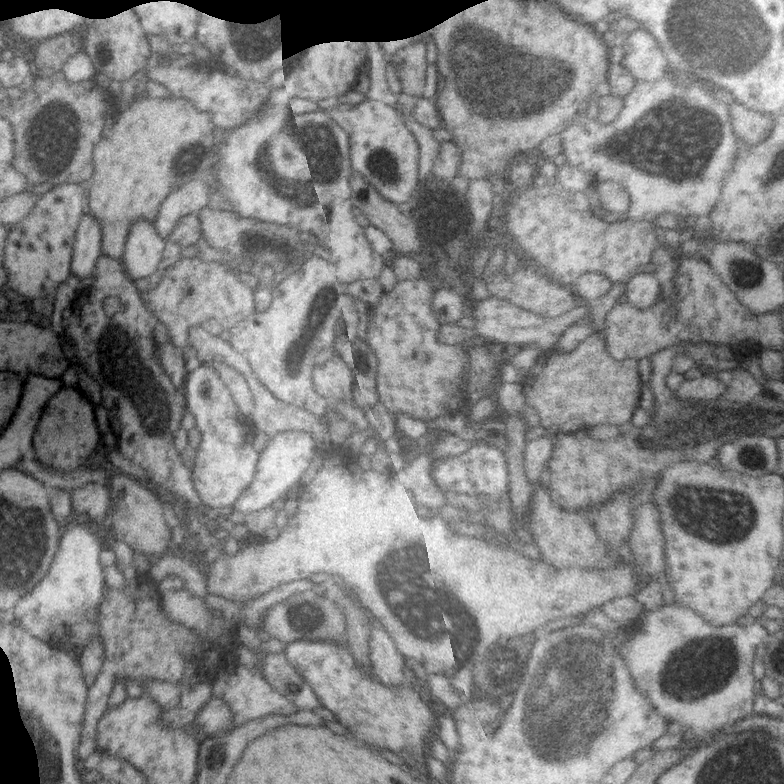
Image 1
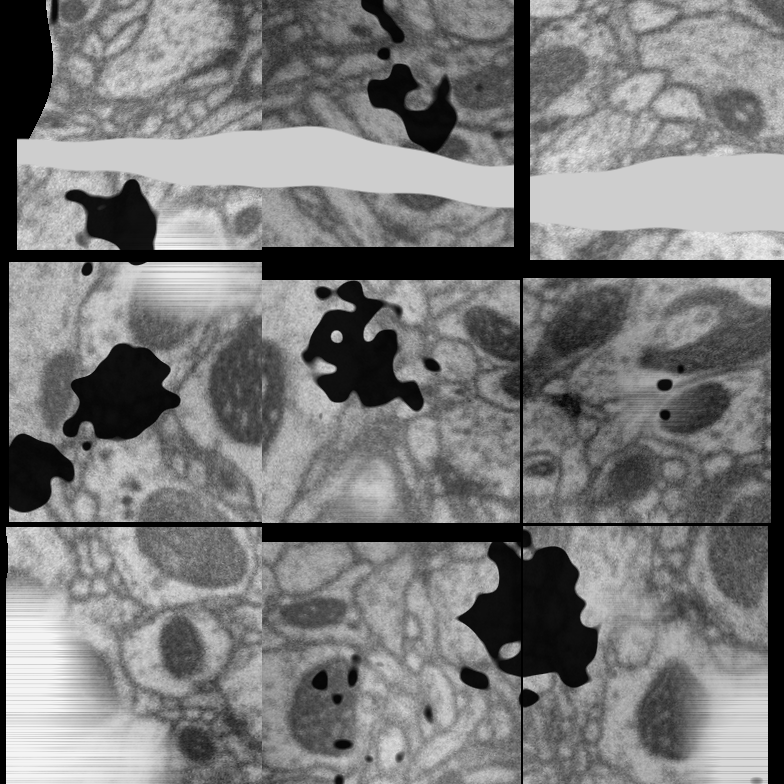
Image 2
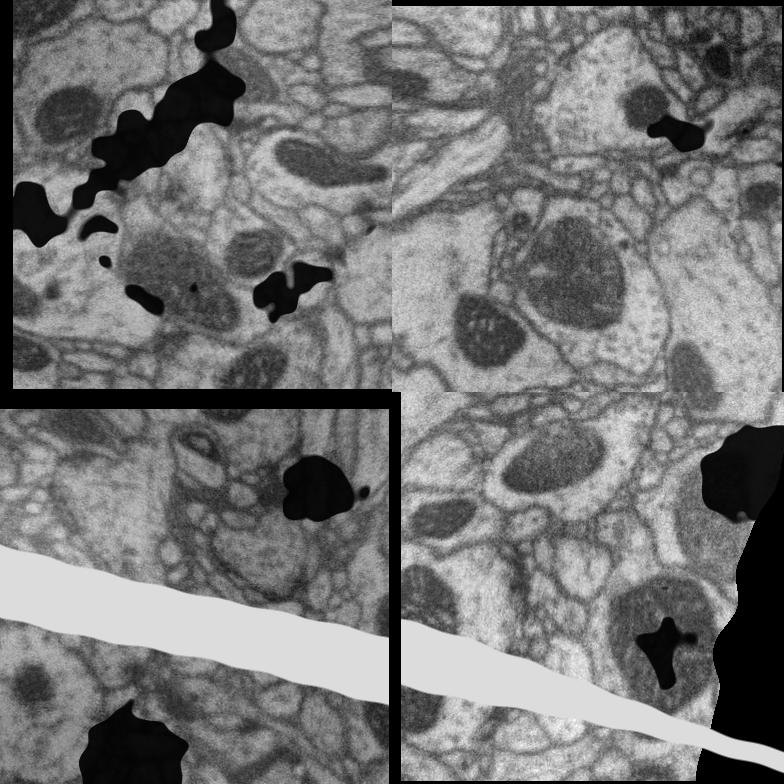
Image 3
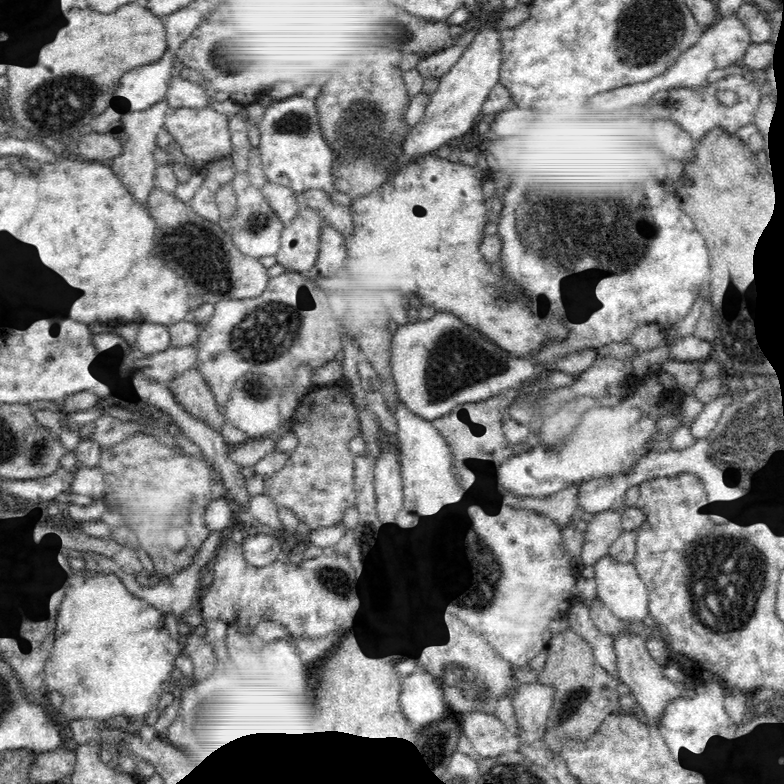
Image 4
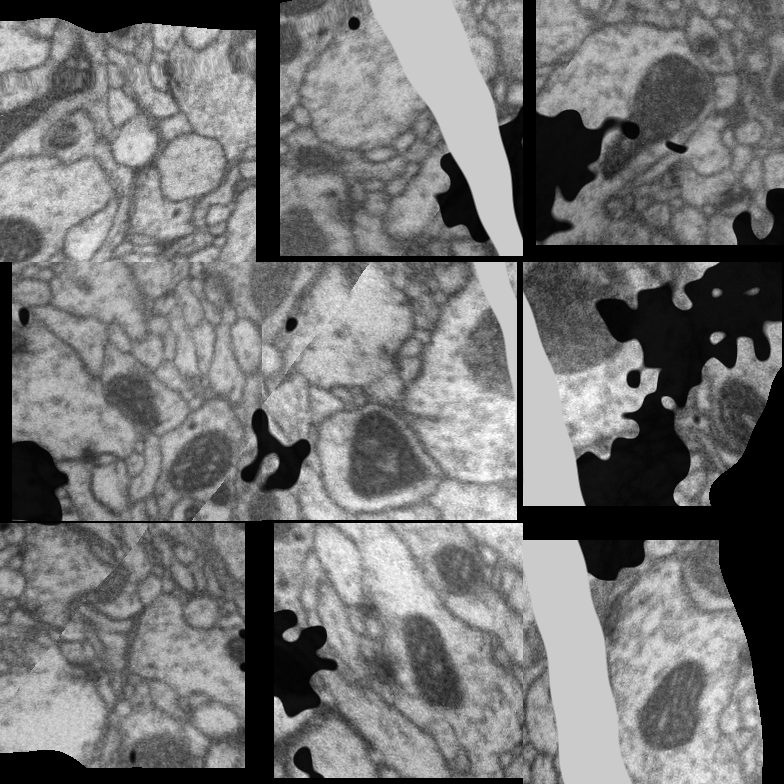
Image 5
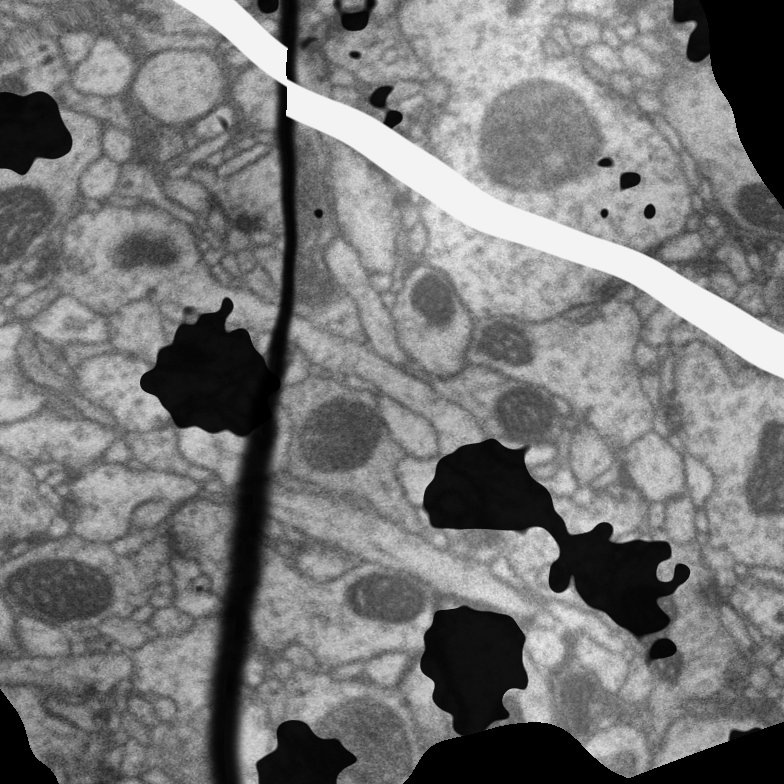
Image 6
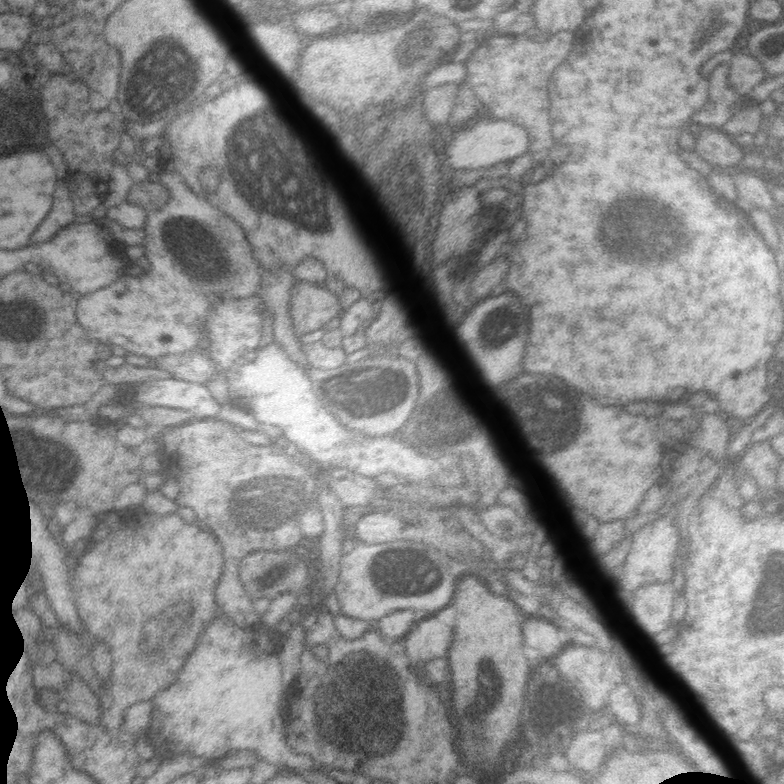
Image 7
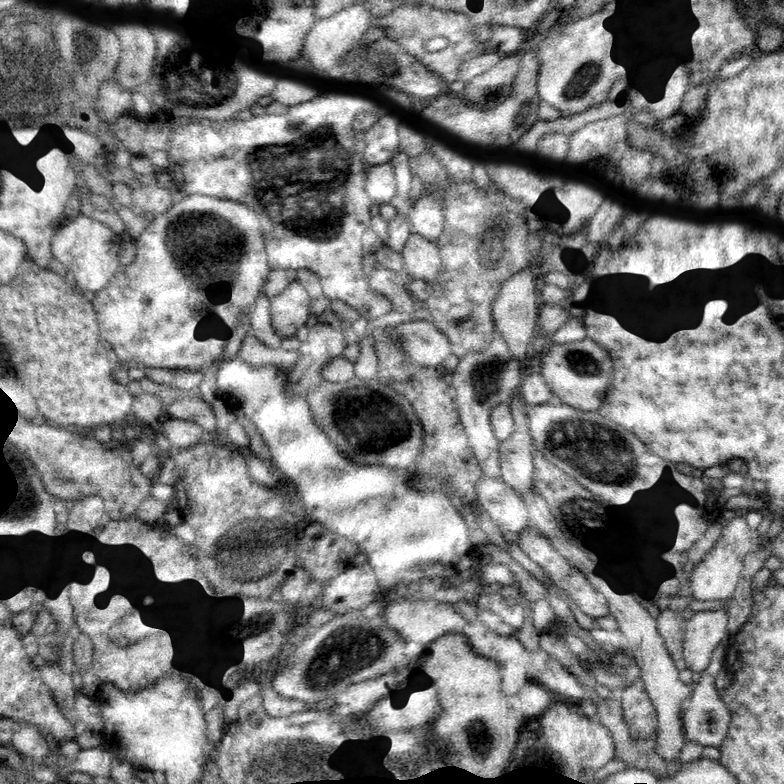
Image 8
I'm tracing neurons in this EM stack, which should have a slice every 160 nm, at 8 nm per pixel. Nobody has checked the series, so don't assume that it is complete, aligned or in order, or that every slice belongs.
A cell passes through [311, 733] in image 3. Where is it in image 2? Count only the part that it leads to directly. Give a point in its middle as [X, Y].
[391, 747]

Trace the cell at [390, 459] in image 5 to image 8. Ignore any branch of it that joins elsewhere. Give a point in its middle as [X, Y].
[578, 375]

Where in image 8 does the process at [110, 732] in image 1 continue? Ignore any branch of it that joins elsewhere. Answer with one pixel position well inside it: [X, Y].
[705, 379]

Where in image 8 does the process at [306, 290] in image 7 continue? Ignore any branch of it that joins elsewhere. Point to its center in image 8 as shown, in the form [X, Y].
[290, 311]

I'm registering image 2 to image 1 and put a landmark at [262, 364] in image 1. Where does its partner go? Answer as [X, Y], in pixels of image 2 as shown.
[476, 295]

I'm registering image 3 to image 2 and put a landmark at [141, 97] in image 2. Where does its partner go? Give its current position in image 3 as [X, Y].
[641, 139]

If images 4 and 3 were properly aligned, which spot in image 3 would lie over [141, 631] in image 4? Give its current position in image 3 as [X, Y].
[72, 710]

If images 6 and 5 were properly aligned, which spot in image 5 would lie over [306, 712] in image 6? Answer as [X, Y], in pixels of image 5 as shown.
[136, 725]

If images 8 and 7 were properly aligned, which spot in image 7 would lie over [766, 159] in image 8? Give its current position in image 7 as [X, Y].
[684, 52]

